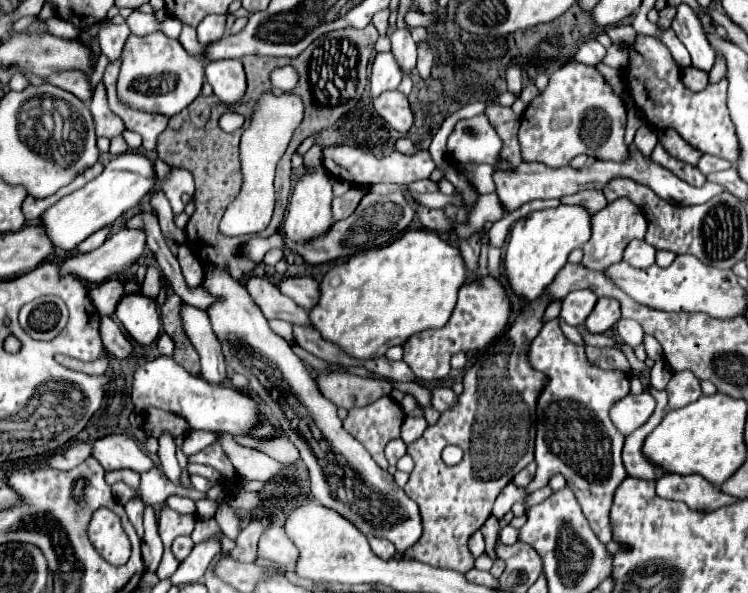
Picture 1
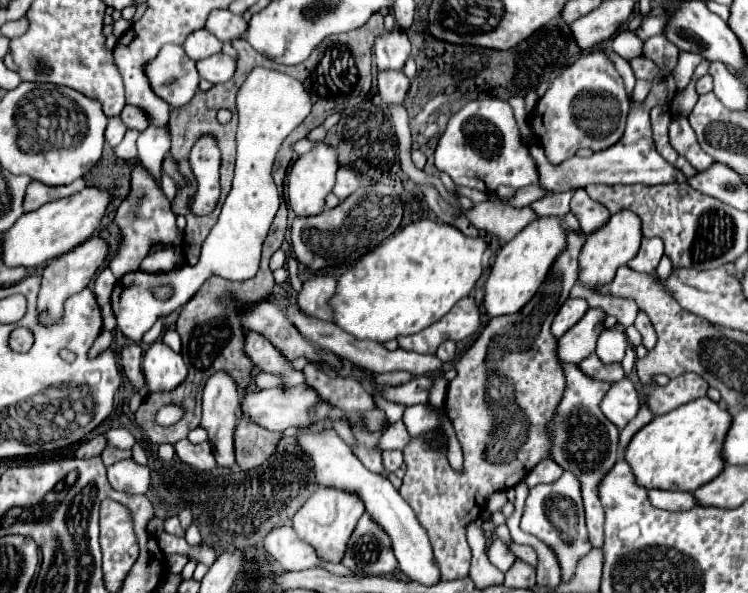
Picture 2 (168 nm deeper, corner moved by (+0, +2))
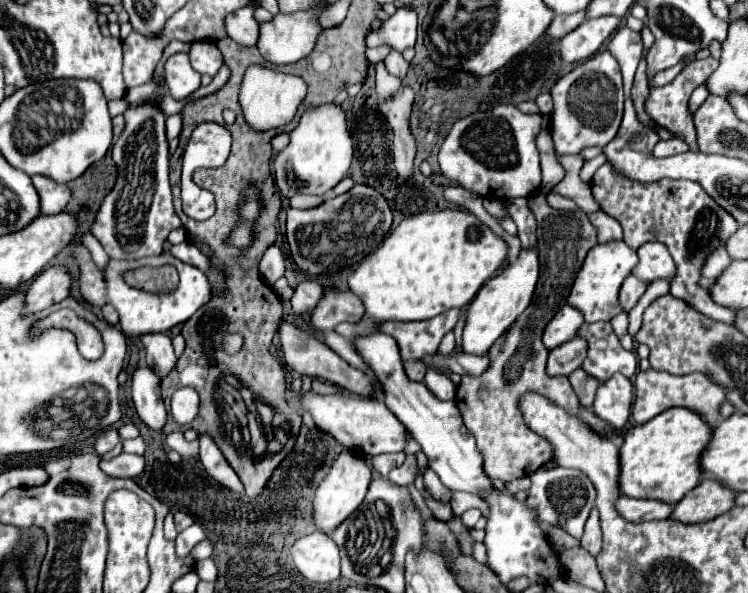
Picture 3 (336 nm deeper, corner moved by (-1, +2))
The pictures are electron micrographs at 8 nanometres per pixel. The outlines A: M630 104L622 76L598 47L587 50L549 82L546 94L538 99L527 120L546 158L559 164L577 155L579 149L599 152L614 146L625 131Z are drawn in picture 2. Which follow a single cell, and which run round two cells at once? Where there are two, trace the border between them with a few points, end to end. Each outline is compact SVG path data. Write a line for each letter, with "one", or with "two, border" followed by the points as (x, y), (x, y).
A: one

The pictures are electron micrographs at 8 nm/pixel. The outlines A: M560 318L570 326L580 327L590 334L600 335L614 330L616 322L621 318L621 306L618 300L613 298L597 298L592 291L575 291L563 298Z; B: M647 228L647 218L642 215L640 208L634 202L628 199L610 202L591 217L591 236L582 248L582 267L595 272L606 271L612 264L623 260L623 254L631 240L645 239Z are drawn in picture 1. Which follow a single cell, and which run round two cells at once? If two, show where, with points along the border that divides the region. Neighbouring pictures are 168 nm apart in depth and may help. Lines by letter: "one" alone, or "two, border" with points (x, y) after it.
A: two, border (598, 299), (589, 312), (583, 324)
B: one

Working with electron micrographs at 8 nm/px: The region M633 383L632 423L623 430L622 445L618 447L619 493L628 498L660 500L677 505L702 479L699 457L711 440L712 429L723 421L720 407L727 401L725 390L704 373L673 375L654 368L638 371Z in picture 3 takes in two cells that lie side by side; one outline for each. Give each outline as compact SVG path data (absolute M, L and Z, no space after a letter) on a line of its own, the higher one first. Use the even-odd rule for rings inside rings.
M641 370L633 378L634 383L634 403L632 404L632 424L645 424L652 418L662 414L671 408L687 408L700 414L710 427L719 426L723 421L720 414L720 407L727 401L723 386L713 383L704 373L694 372L686 375L673 375L668 372L654 370Z
M687 408L665 410L645 424L629 423L618 447L619 493L677 505L702 479L699 457L711 440L712 429L700 414Z

